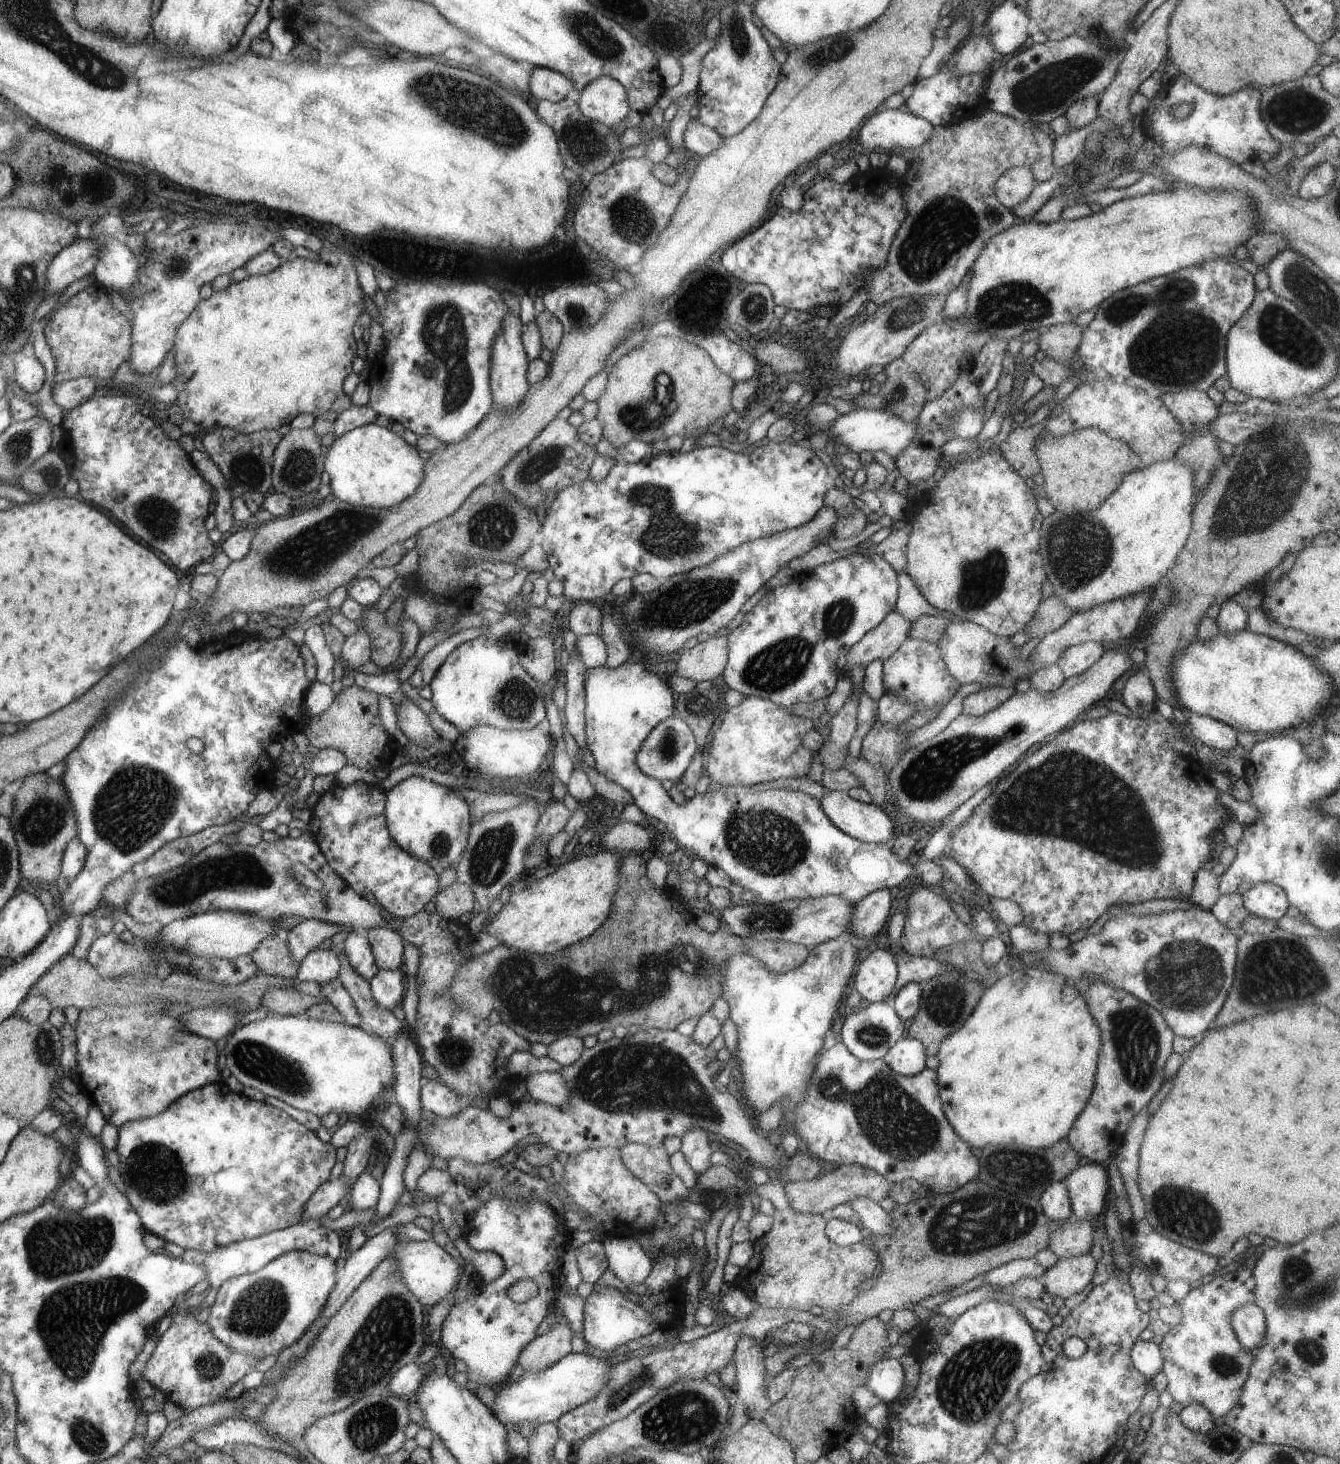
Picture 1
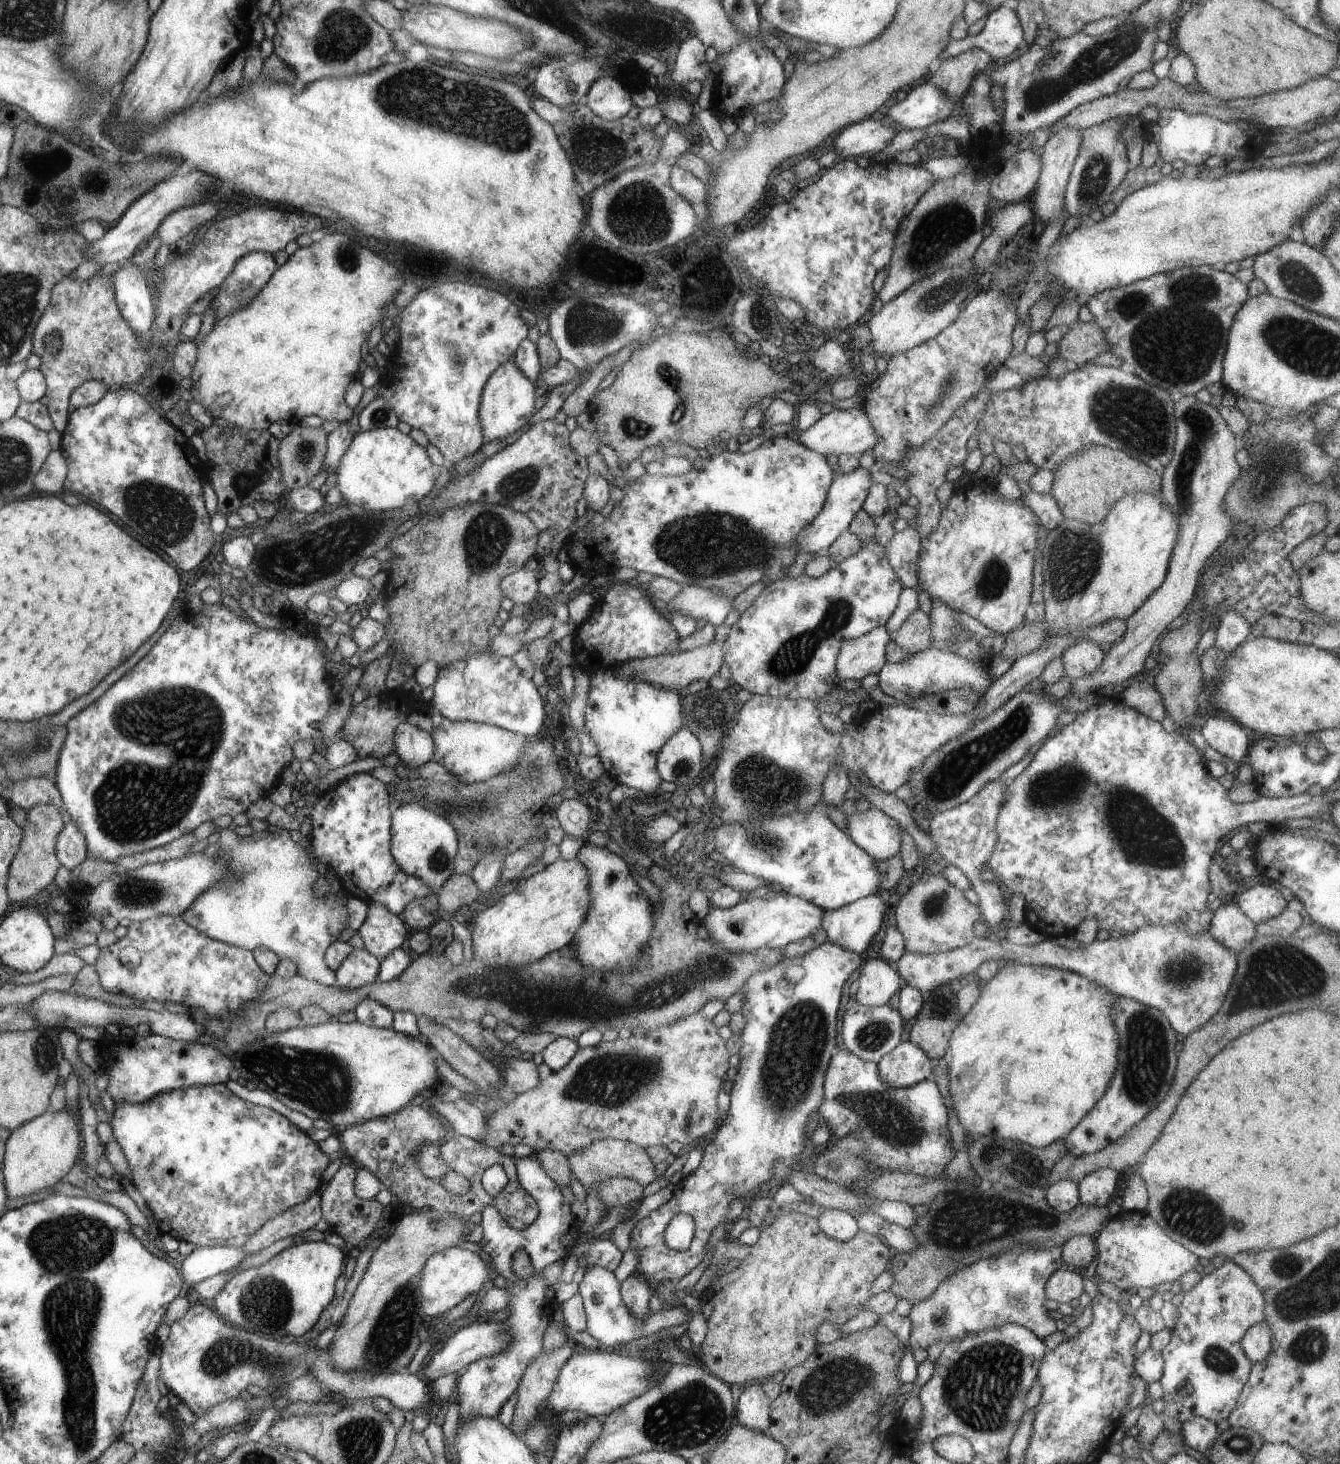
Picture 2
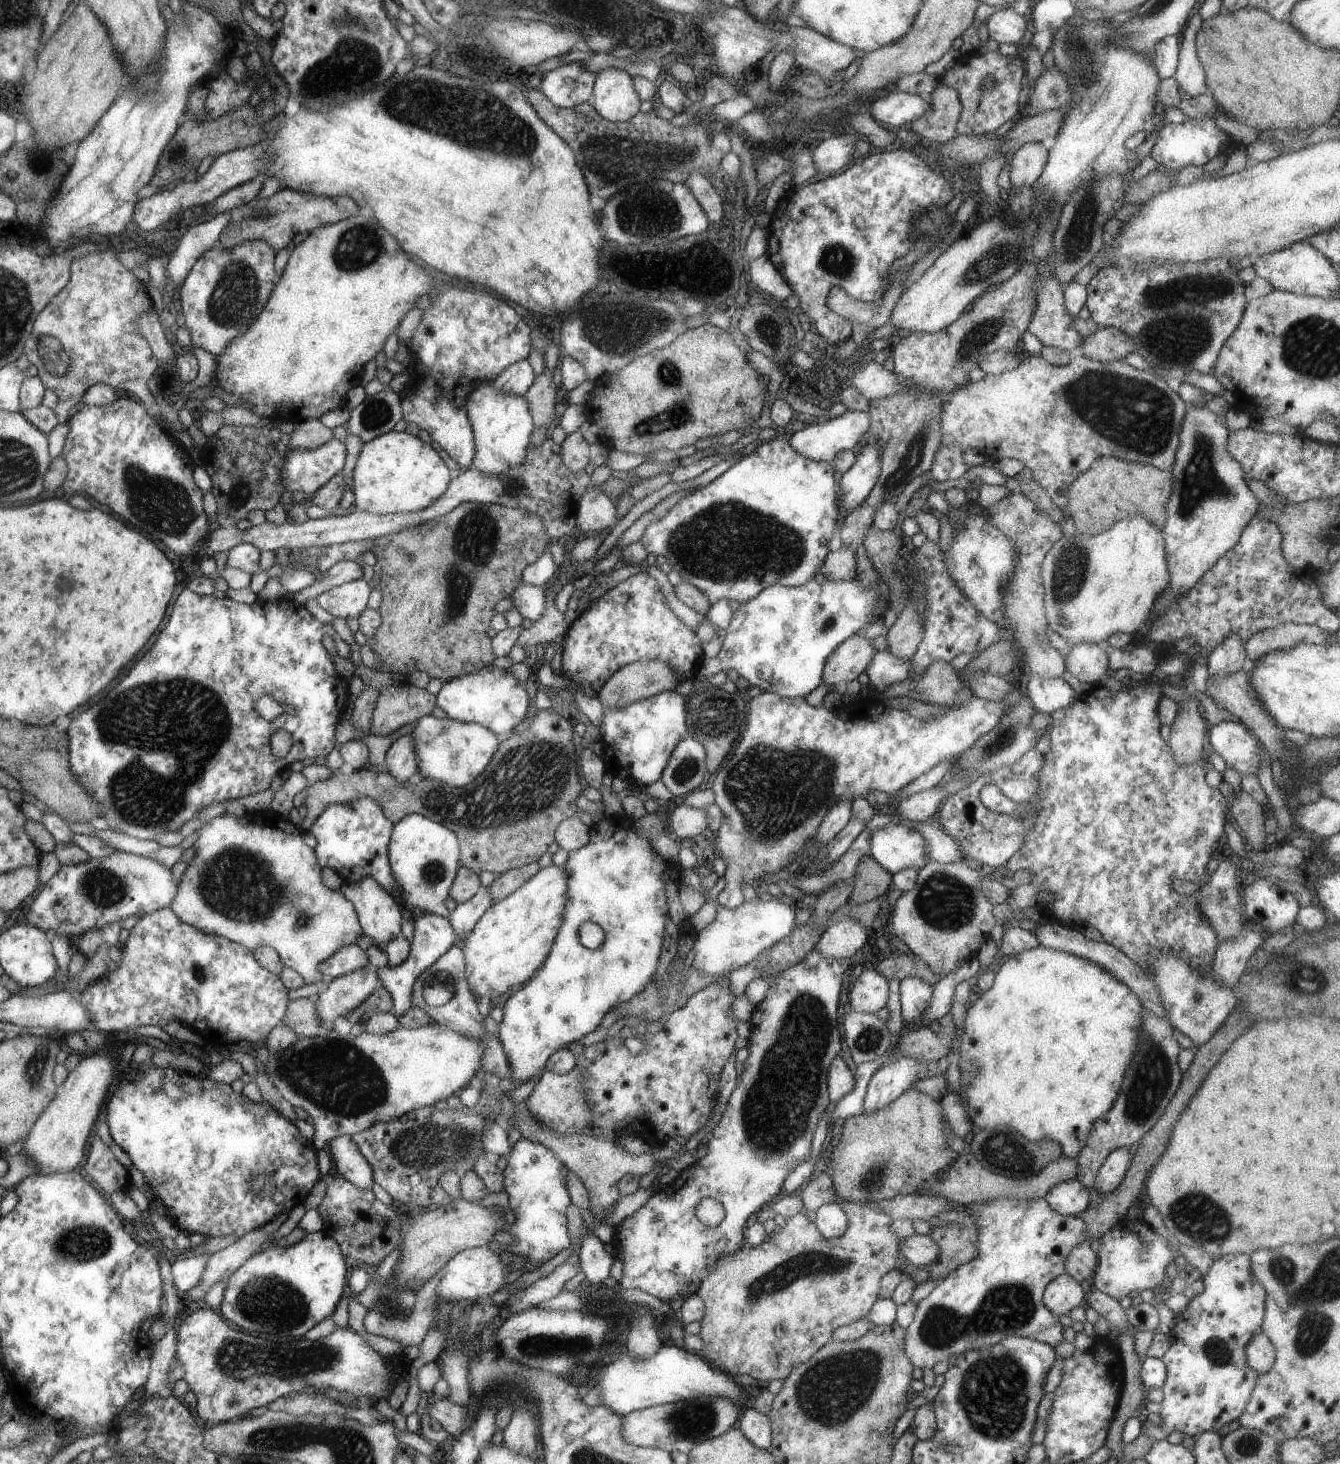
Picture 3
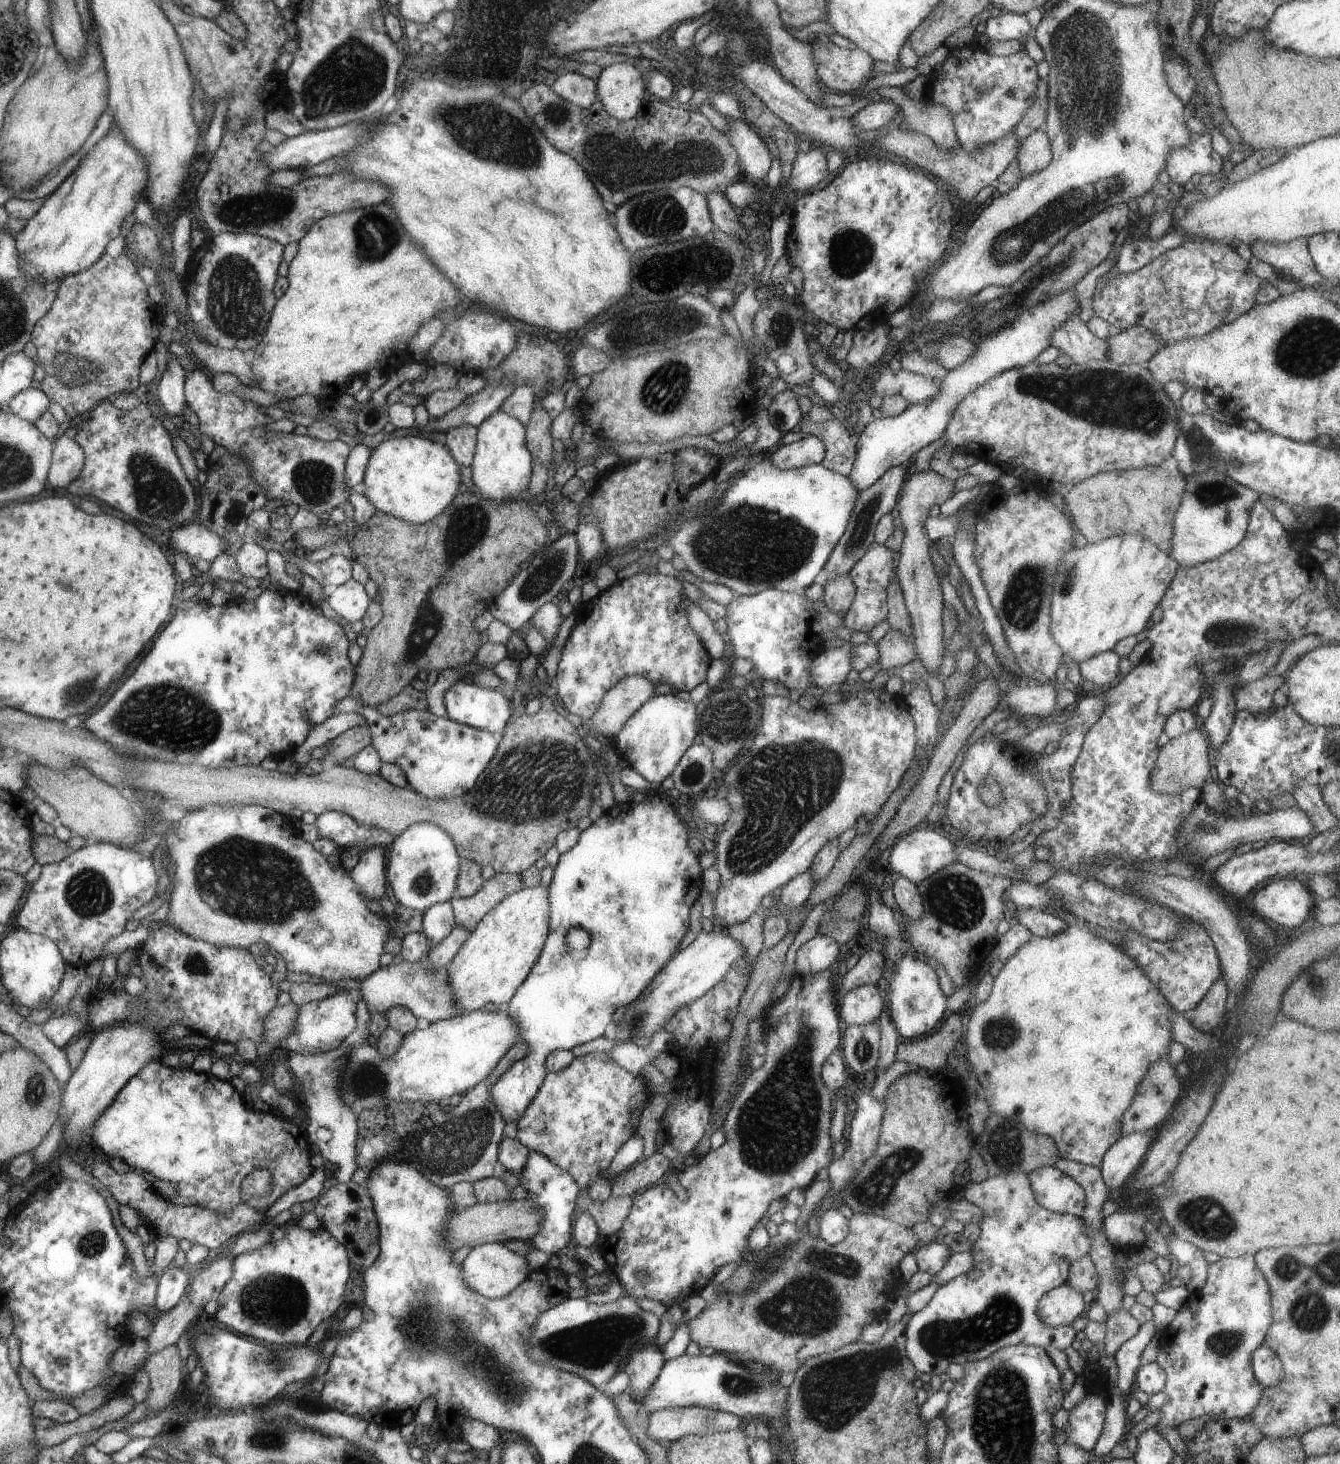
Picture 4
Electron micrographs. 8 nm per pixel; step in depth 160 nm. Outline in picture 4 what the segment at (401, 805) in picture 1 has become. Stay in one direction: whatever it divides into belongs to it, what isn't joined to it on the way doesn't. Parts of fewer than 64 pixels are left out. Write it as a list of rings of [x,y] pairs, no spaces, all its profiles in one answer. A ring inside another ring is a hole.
[[[418,822],[406,828],[405,832],[398,834],[398,838],[393,842],[393,848],[390,848],[390,866],[388,876],[390,879],[390,888],[392,888],[394,897],[399,905],[406,906],[412,910],[422,912],[429,911],[430,906],[438,903],[448,902],[456,890],[456,876],[458,875],[458,854],[454,844],[456,842],[444,828],[428,822]]]

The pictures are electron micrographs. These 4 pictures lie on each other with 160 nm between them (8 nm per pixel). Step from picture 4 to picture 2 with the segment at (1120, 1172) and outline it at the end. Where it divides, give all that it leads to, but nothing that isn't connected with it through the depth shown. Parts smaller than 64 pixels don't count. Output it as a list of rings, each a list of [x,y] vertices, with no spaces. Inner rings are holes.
[[[1101,1168],[1093,1173],[1087,1174],[1080,1182],[1080,1204],[1099,1207],[1106,1205],[1110,1201],[1110,1196],[1114,1194],[1118,1186],[1119,1171],[1109,1168]]]

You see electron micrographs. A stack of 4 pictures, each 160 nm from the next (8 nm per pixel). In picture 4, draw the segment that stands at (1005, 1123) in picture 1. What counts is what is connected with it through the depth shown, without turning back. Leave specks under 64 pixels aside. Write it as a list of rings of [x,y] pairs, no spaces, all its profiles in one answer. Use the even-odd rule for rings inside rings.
[[[1067,924],[1066,928],[1056,936],[1032,938],[1004,963],[998,976],[993,978],[992,991],[988,1000],[980,1004],[974,1003],[973,1009],[969,1011],[971,1015],[962,1045],[970,1072],[975,1072],[980,1082],[980,1094],[986,1098],[986,1102],[990,1104],[994,1112],[1004,1114],[1004,1116],[1016,1114],[1018,1120],[1024,1122],[1023,1127],[1028,1132],[1052,1138],[1060,1152],[1061,1160],[1068,1159],[1099,1168],[1104,1154],[1115,1141],[1122,1137],[1122,1132],[1120,1132],[1122,1116],[1132,1104],[1136,1088],[1144,1080],[1150,1064],[1169,1056],[1169,1048],[1172,1044],[1170,1010],[1173,1008],[1166,1000],[1166,996],[1163,996],[1162,992],[1148,980],[1148,976],[1144,976],[1142,968],[1138,968],[1138,964],[1130,956],[1126,956],[1118,945],[1115,946],[1112,942],[1096,936],[1086,926]]]

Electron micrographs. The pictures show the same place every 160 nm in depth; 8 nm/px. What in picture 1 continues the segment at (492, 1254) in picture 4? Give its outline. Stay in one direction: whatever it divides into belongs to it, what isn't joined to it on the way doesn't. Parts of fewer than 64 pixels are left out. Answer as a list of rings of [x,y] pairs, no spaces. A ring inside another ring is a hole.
[[[416,1240],[400,1242],[394,1254],[396,1254],[398,1278],[414,1294],[414,1297],[421,1301],[421,1304],[426,1304],[426,1307],[442,1302],[456,1290],[458,1278],[460,1278],[460,1264],[436,1242],[417,1242]]]

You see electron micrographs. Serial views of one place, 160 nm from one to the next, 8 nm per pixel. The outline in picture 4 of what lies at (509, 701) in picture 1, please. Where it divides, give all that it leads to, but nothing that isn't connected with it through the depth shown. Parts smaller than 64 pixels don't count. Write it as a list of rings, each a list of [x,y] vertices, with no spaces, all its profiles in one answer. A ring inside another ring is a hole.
[[[464,680],[448,688],[444,706],[449,720],[492,733],[502,730],[512,716],[512,706],[504,692],[486,690]]]

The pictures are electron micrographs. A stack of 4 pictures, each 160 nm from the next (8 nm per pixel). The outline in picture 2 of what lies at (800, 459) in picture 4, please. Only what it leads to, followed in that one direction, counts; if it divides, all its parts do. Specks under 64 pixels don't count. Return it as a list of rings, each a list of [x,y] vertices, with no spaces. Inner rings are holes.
[[[834,409],[829,414],[822,415],[820,420],[811,425],[808,429],[798,432],[798,442],[806,448],[824,455],[841,454],[856,455],[859,457],[863,453],[870,452],[874,443],[877,441],[873,424],[870,422],[864,409]]]

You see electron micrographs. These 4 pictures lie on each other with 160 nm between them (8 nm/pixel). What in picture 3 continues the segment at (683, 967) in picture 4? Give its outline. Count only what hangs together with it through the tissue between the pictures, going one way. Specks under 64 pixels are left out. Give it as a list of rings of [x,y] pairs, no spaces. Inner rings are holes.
[[[770,896],[753,902],[744,901],[735,909],[718,906],[716,920],[695,934],[691,949],[695,957],[691,965],[706,975],[722,978],[733,970],[748,967],[763,949],[773,947],[798,926],[795,924],[797,906],[790,899]]]

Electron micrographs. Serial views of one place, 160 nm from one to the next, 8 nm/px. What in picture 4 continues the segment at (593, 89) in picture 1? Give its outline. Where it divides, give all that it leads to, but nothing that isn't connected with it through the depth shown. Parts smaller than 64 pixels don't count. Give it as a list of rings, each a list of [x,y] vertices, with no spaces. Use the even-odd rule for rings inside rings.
[[[620,63],[610,64],[608,68],[600,70],[602,74],[597,79],[597,100],[605,106],[606,112],[610,116],[616,116],[618,120],[628,120],[640,115],[644,109],[642,107],[642,98],[646,94],[646,86],[642,82],[643,74],[638,72],[634,64]]]

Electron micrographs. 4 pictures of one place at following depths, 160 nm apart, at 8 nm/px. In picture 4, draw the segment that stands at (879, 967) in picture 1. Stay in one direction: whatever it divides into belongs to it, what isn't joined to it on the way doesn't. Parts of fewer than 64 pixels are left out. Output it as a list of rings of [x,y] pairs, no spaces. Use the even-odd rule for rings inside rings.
[[[862,984],[844,996],[838,1008],[839,1018],[848,1026],[870,1024],[880,1017],[884,1006],[883,993],[877,984]]]

